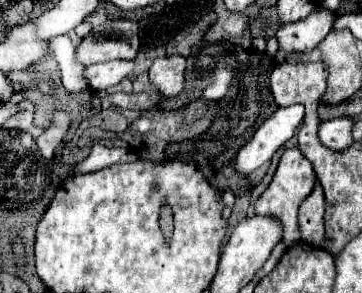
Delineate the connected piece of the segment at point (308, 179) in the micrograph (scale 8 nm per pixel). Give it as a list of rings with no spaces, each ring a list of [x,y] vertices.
[[[290,148],[290,150],[284,150],[284,154],[280,156],[280,162],[278,162],[278,168],[276,168],[276,174],[272,178],[272,182],[268,184],[268,188],[264,190],[264,194],[256,200],[254,204],[254,210],[258,214],[272,214],[272,216],[278,216],[284,224],[284,234],[282,234],[282,242],[286,246],[294,244],[300,240],[300,230],[298,230],[298,222],[296,222],[296,212],[298,212],[298,206],[300,202],[312,192],[314,188],[314,182],[316,182],[316,174],[312,170],[312,164],[310,160],[306,160],[302,156],[302,152],[298,148]]]

